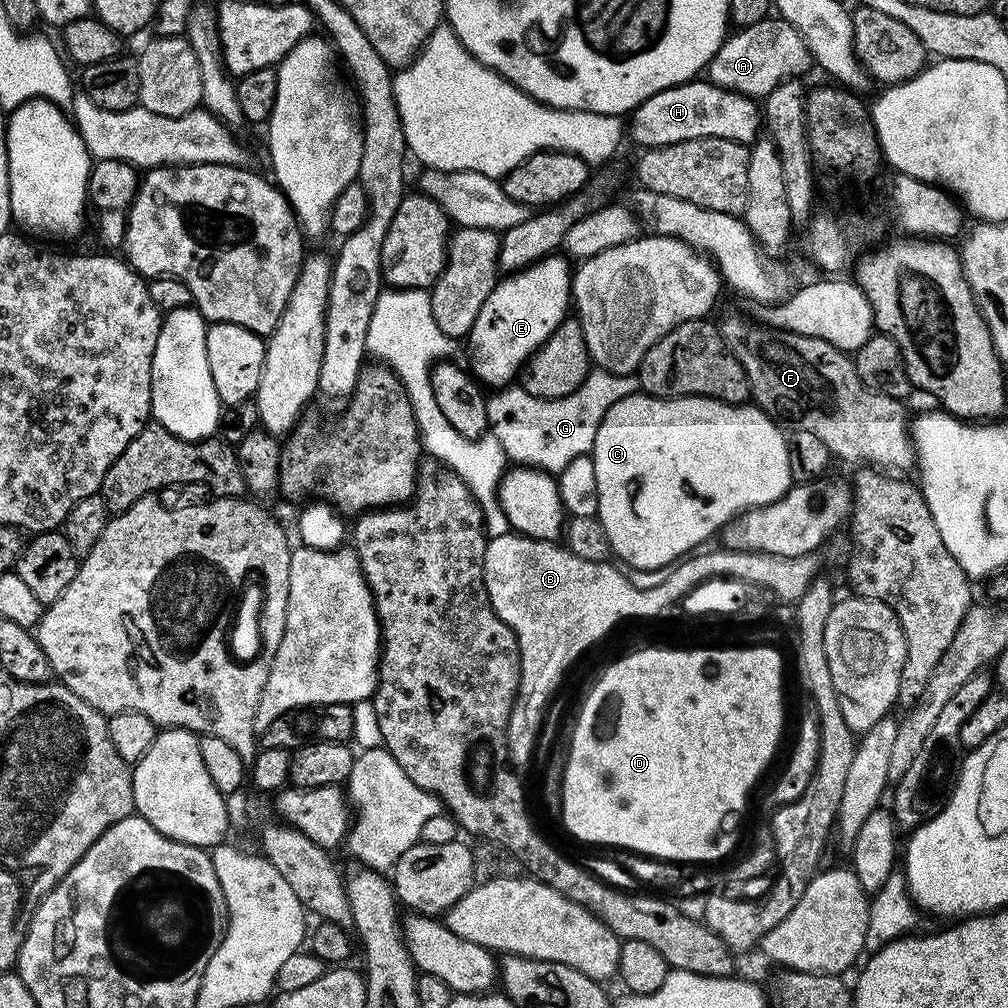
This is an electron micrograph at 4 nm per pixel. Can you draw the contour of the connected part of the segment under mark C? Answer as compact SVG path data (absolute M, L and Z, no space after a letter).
M637 394L622 398L622 402L614 402L602 418L602 426L598 426L598 434L594 438L594 446L590 453L594 462L594 474L598 477L598 510L602 526L606 530L606 538L610 542L615 558L624 559L634 568L642 571L654 571L655 568L668 568L675 565L685 554L699 549L703 540L719 533L724 525L748 511L750 508L761 508L778 498L782 498L793 487L790 474L790 454L785 433L780 433L781 425L769 416L763 408L752 402L743 404L727 404L721 400L711 400L705 396L677 396L661 398L647 394Z

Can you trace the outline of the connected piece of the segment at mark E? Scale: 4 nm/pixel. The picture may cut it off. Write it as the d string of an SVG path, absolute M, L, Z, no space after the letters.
M553 254L547 256L545 260L539 260L537 264L532 264L529 268L497 279L494 290L490 290L486 302L482 302L482 310L478 310L478 318L474 318L472 331L466 337L468 352L472 355L471 371L485 385L511 385L517 379L518 373L523 369L528 358L549 340L554 330L558 330L558 326L566 318L567 312L564 311L567 308L569 311L570 308L573 275L573 265L563 255Z

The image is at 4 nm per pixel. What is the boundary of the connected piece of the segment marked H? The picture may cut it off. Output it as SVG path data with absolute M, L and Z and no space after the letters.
M693 78L686 84L654 94L632 109L630 119L626 124L627 135L644 150L707 136L751 146L762 132L762 108L753 97L719 88L704 78Z

